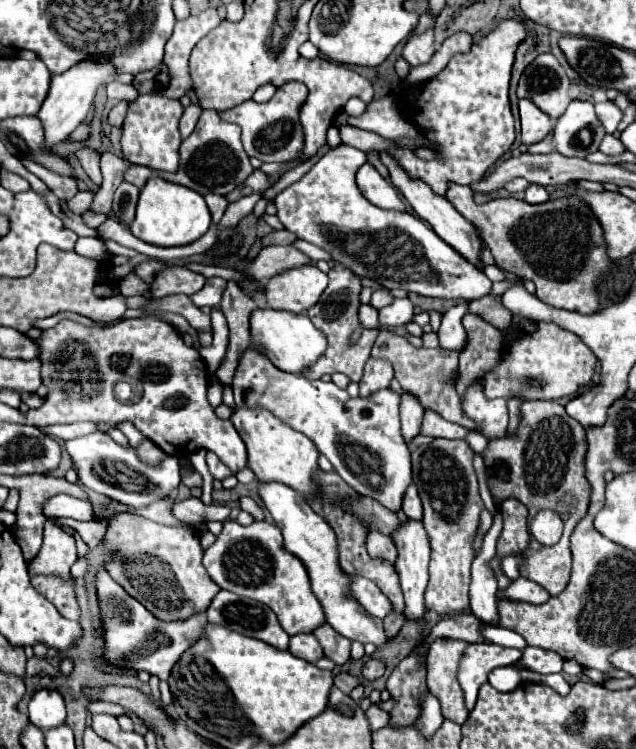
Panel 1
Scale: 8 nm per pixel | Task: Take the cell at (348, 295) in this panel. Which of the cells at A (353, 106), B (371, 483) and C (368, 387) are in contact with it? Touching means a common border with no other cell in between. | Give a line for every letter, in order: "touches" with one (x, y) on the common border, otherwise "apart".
A: apart
B: touches (309, 377)
C: touches (363, 369)

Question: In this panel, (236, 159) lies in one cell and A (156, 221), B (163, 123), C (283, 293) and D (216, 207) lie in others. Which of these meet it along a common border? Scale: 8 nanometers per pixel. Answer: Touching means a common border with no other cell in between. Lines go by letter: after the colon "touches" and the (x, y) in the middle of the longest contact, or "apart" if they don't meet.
A: touches (179, 184)
B: touches (178, 162)
C: apart
D: touches (214, 193)

